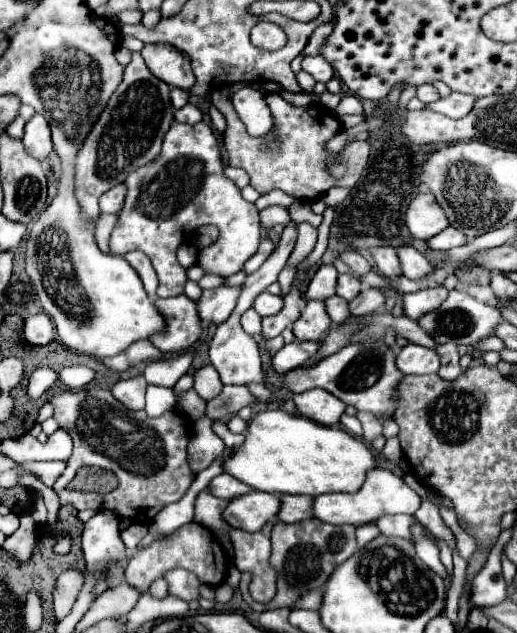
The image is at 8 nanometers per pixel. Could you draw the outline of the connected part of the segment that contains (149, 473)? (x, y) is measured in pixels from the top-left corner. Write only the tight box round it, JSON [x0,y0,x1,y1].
[51,389,193,523]

